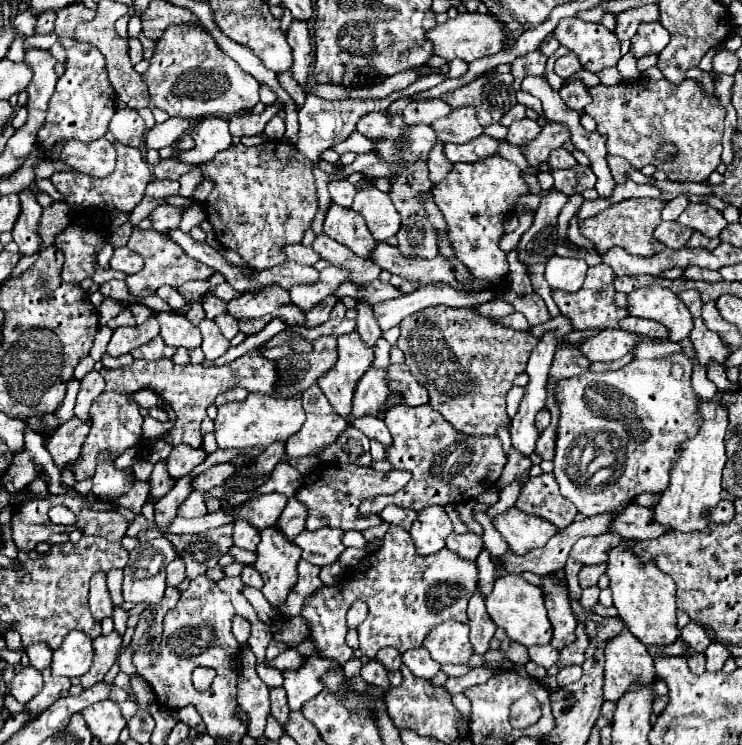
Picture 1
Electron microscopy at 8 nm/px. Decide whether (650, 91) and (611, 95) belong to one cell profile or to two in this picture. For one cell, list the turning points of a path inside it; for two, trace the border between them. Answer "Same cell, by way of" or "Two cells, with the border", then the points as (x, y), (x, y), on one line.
Same cell, by way of (635, 100), (623, 91)

